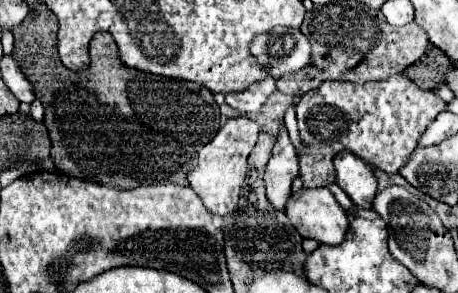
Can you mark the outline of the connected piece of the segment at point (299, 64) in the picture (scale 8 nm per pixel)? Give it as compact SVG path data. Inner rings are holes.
M273 28L251 42L251 54L275 78L295 74L311 62L311 44L295 28Z

